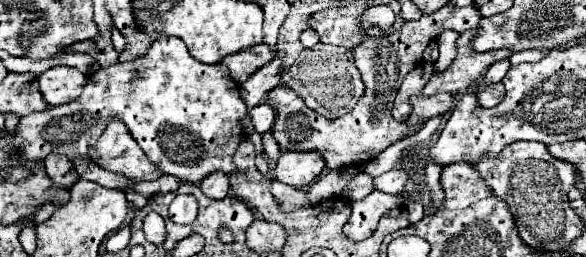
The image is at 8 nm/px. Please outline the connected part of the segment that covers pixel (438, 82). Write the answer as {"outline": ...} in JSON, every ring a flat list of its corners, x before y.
{"outline":[[472,27,470,31,464,31,458,37,458,55,452,61,452,65,444,73,434,73,432,79,426,83,422,95,438,95,438,93,458,93,466,87,470,87,478,77,486,73,486,69,510,57,512,53,508,49,498,49,498,51,488,51,488,53,478,53,472,49,472,41,476,35,478,27]]}

